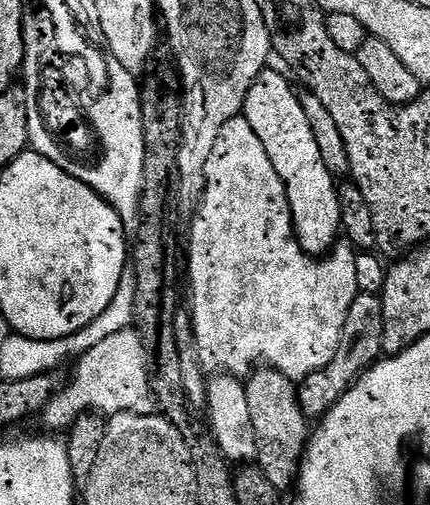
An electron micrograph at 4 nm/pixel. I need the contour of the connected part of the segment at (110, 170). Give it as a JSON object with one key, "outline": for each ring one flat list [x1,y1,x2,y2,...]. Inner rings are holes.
{"outline":[[117,63,112,67,112,92,105,96,105,104,97,108,97,124,105,128,105,180,93,180,85,183,91,186,119,214,125,224,126,233,137,230,137,221,141,219,139,202,143,190,143,114,141,113,141,85,134,73,123,70]]}

